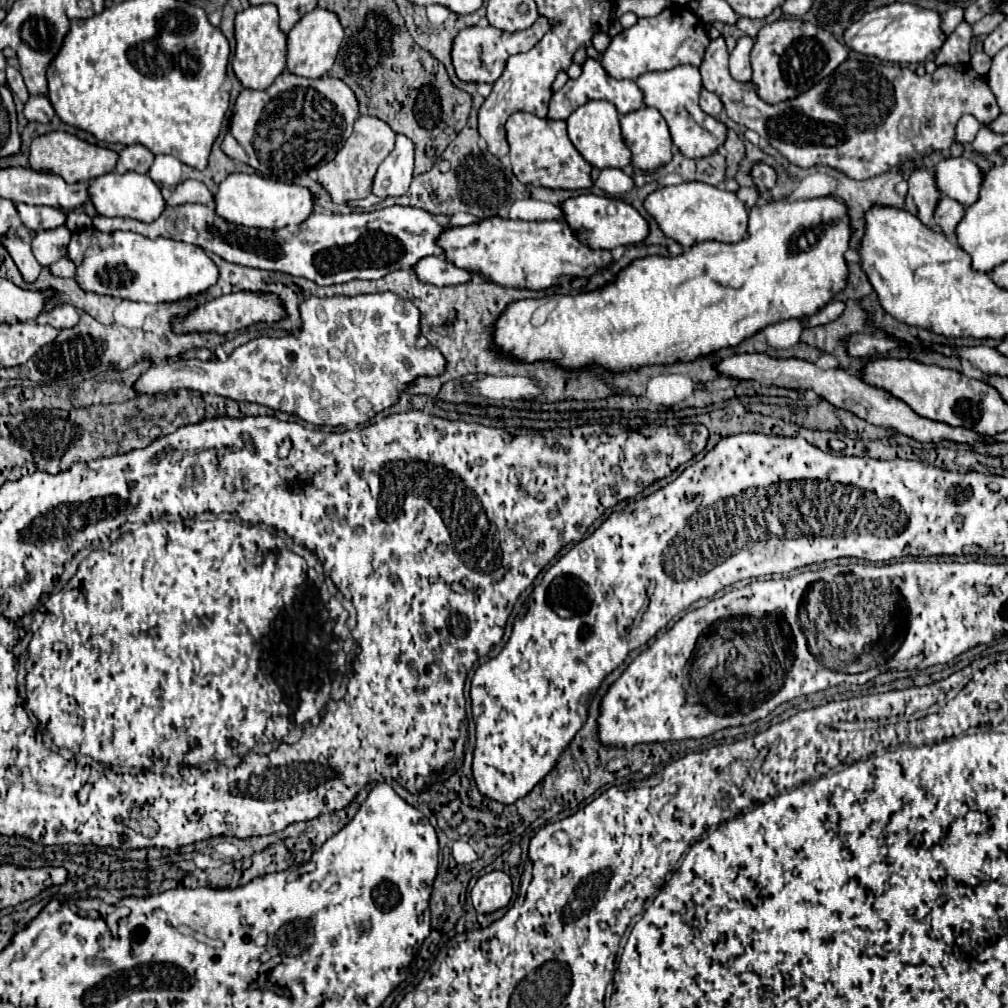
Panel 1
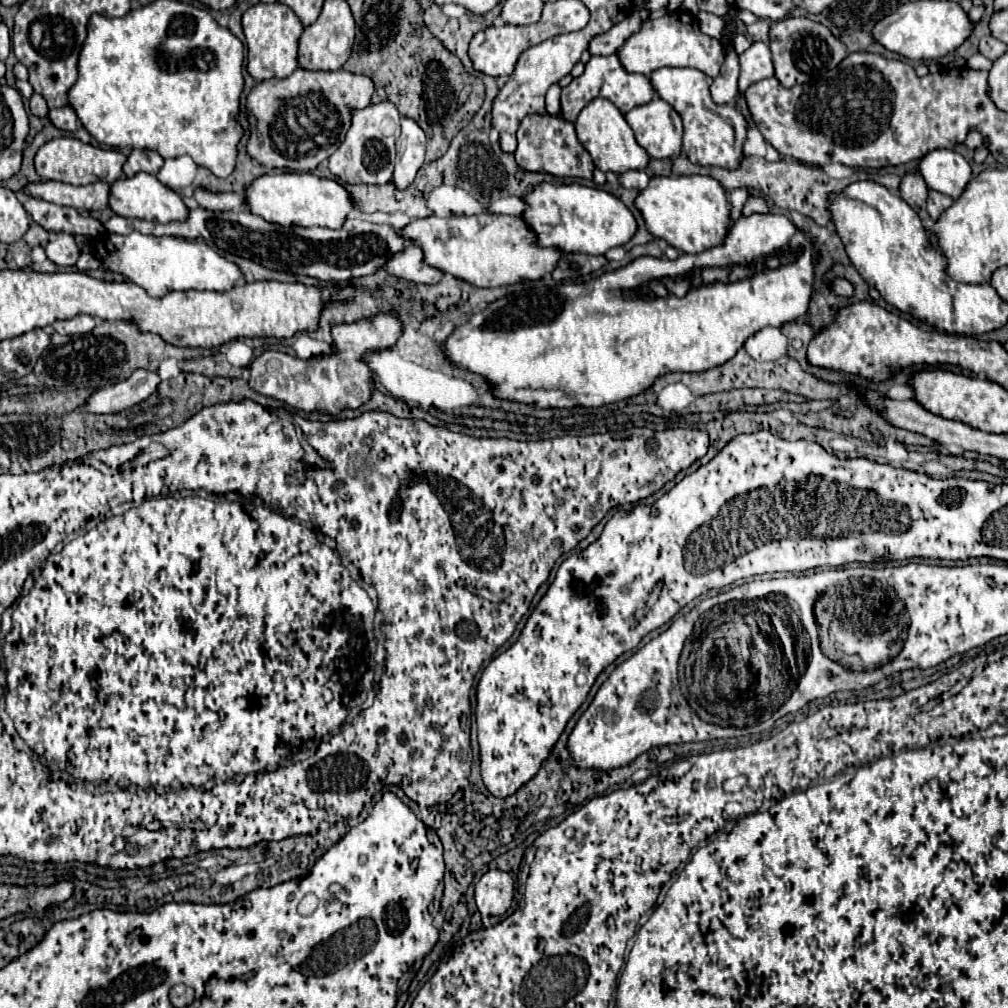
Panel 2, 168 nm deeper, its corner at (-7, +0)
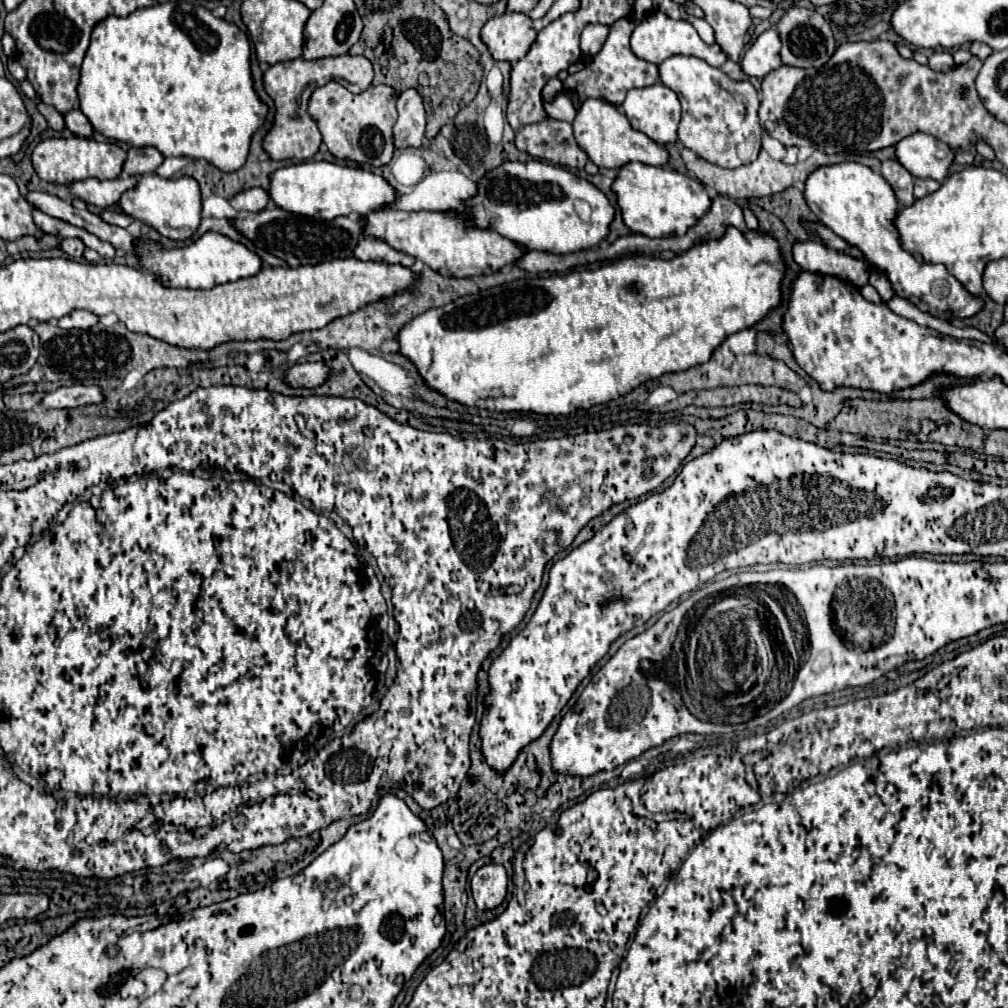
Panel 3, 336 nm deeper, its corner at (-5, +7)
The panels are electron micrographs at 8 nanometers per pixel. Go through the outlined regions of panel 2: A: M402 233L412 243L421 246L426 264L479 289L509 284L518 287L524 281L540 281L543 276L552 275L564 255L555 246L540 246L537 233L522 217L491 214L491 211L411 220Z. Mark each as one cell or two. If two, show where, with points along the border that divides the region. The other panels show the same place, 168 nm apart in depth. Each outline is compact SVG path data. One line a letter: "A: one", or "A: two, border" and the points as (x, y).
A: one

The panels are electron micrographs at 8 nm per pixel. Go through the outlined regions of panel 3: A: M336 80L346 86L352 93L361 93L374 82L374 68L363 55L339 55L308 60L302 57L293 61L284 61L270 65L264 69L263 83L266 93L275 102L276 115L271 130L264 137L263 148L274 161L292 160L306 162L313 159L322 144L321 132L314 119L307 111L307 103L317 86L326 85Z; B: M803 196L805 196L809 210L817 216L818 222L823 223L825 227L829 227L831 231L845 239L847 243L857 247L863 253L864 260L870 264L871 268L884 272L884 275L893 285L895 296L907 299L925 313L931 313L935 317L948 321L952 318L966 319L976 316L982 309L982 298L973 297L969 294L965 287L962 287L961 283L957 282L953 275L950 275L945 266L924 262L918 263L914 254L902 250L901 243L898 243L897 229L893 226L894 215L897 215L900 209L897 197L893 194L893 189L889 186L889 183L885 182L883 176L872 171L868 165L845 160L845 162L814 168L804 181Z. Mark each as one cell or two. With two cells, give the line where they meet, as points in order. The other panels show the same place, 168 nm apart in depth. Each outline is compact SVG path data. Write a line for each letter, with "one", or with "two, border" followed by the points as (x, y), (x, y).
A: one
B: one

